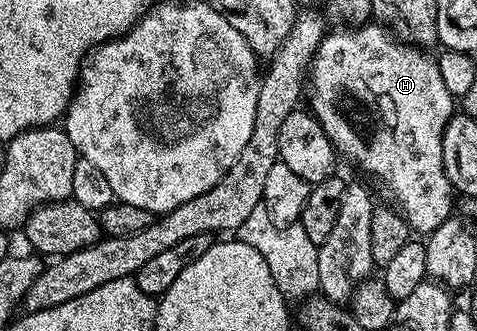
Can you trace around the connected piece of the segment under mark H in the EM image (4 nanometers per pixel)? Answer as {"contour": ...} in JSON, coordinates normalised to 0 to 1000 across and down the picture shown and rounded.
{"contour":[[[757,73],[751,76],[746,85],[732,85],[740,91],[706,91],[700,97],[700,103],[698,94],[683,100],[681,118],[673,124],[673,130],[669,133],[669,145],[660,154],[660,160],[656,160],[656,181],[648,190],[644,202],[644,308],[648,296],[650,314],[646,311],[646,317],[652,323],[652,341],[656,341],[656,347],[662,350],[662,356],[669,360],[675,375],[679,375],[679,387],[683,399],[690,402],[690,417],[692,423],[696,423],[709,468],[723,474],[725,465],[725,471],[732,474],[744,498],[759,502],[759,508],[765,511],[767,520],[774,526],[784,526],[784,532],[790,535],[792,544],[799,547],[801,556],[807,559],[809,568],[816,571],[828,595],[832,595],[834,613],[830,610],[830,619],[836,625],[841,644],[847,647],[849,668],[857,674],[860,686],[864,686],[864,692],[872,698],[872,704],[874,695],[878,704],[883,704],[876,710],[895,713],[906,701],[906,695],[910,695],[912,689],[920,689],[920,677],[929,677],[952,644],[950,598],[954,601],[954,577],[950,562],[937,544],[937,520],[929,508],[929,399],[937,387],[941,360],[948,356],[954,341],[954,299],[950,284],[945,278],[937,278],[937,263],[929,257],[929,230],[920,230],[920,205],[916,202],[914,172],[901,169],[901,175],[897,175],[897,169],[891,166],[897,160],[893,160],[889,148],[870,139],[857,139],[849,127],[834,127],[832,118],[826,115],[824,106],[818,103],[816,94],[797,73],[780,73],[782,79],[774,76],[776,73]]]}

